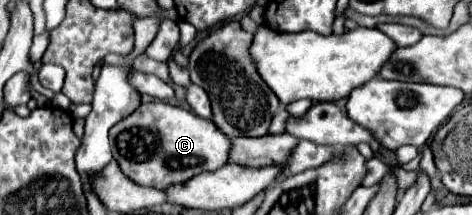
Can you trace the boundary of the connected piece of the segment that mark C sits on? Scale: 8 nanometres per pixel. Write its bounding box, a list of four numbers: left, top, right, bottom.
[110,101,232,189]

